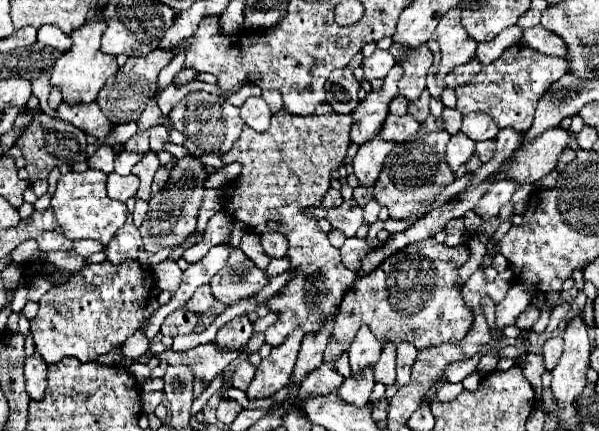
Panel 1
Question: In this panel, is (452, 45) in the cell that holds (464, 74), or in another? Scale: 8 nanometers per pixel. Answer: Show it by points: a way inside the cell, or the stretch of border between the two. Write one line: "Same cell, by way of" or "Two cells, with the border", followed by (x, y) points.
Two cells, with the border (444, 89), (444, 80), (446, 79), (446, 76), (450, 72), (453, 72), (458, 66), (468, 64), (469, 61), (472, 61), (476, 57)

